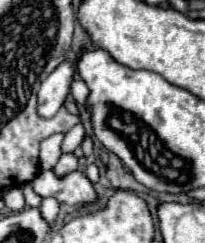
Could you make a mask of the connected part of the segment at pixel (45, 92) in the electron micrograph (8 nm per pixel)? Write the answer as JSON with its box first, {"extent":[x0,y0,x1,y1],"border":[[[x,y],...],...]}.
{"extent":[39,61,75,117],"border":[[[63,61],[41,85],[39,89],[39,115],[53,117],[69,95],[71,81],[75,75],[75,65],[71,61]]]}

